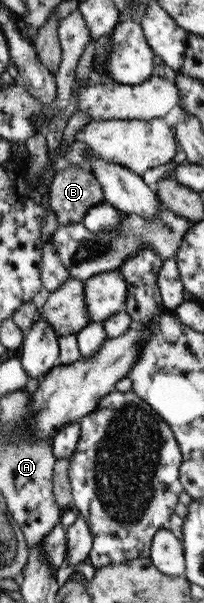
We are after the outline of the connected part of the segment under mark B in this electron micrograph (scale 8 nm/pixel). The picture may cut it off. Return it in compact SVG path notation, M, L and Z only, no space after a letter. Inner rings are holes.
M61 164L50 187L49 205L60 225L80 222L90 207L104 201L93 173Z

